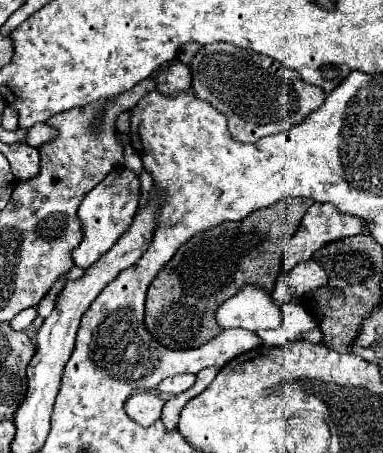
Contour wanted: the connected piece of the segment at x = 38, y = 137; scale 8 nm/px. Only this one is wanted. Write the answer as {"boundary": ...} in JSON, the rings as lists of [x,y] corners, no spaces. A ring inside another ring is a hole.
{"boundary":[[[42,122],[42,124],[36,124],[28,130],[28,144],[34,148],[40,148],[42,144],[52,142],[56,136],[58,136],[58,130],[52,124]]]}

